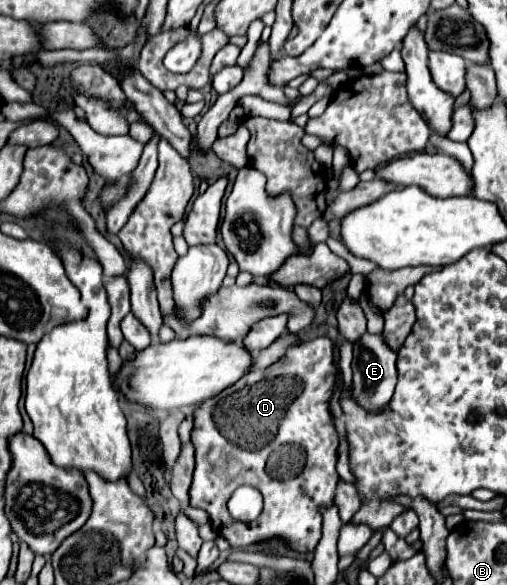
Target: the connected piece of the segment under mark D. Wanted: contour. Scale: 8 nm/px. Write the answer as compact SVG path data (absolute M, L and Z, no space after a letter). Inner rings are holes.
M317 337L313 341L299 343L287 351L287 355L265 369L257 369L241 377L237 383L217 393L215 397L195 405L193 409L193 431L191 443L195 447L195 475L189 489L191 507L205 509L211 519L211 527L217 535L223 535L231 547L247 547L249 543L283 537L295 551L313 551L321 539L321 515L323 509L333 505L333 487L337 485L337 445L339 437L333 427L333 417L329 413L329 395L333 387L335 367L333 367L333 341L329 337ZM287 449L289 457L279 457L277 471L267 471L269 457L275 451ZM251 485L263 495L263 511L251 523L235 521L227 511L227 501L231 493L241 487Z

